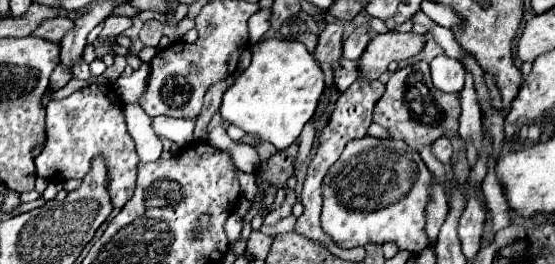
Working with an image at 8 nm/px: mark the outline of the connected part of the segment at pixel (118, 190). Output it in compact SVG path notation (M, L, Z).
M91 83L77 93L49 101L47 105L47 143L39 157L35 159L37 175L45 179L83 179L87 169L91 169L91 159L101 157L109 171L109 195L115 209L121 209L133 195L137 163L135 143L127 133L127 123L123 115L123 105L117 89L107 89L107 85Z

